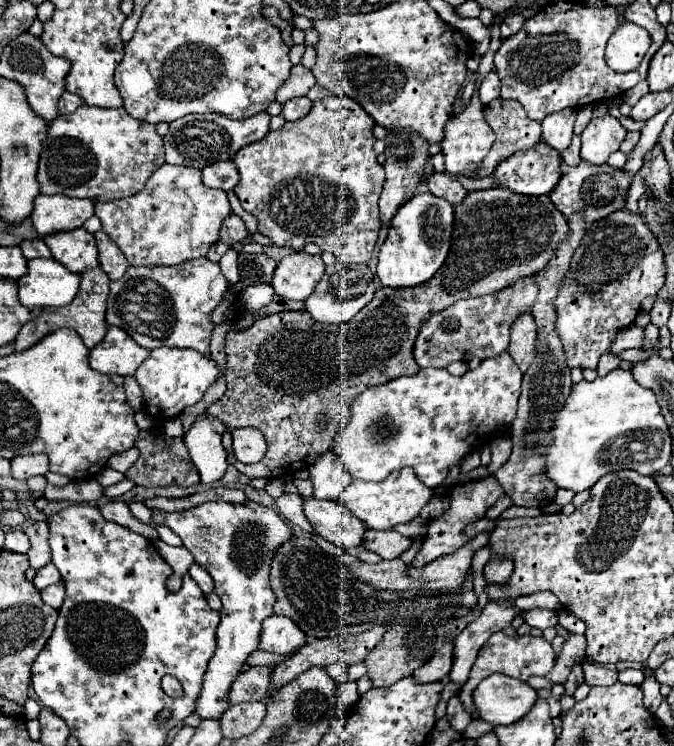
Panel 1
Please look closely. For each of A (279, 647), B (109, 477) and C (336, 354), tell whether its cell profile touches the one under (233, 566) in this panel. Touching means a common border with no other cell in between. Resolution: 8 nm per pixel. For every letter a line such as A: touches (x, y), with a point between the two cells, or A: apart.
A: touches (261, 628)
B: apart
C: apart

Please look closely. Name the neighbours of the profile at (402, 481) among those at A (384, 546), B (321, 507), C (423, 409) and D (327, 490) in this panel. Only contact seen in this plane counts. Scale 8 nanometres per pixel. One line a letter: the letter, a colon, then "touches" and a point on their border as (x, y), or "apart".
A: touches (381, 530)
B: touches (352, 513)
C: touches (398, 470)
D: touches (345, 488)

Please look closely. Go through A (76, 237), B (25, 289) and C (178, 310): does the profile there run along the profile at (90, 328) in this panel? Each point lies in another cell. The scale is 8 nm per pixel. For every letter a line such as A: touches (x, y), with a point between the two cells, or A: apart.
A: touches (88, 269)
B: touches (71, 300)
C: touches (106, 304)

